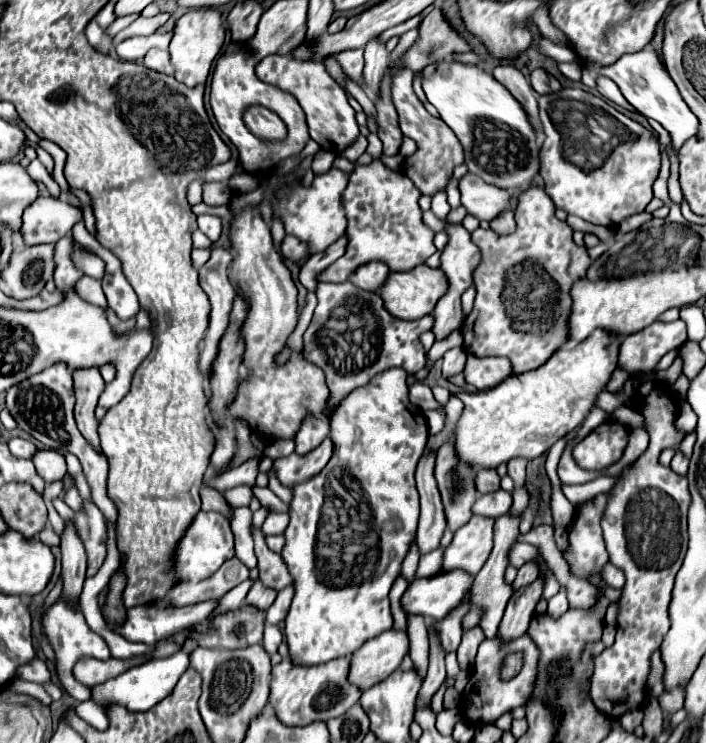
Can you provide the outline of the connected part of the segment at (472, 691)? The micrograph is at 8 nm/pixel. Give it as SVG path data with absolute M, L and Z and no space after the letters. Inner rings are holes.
M527 633L522 634L516 640L512 640L512 642L502 642L500 638L486 638L478 646L478 654L476 654L476 660L472 664L468 684L462 692L460 710L462 710L464 720L468 720L474 726L486 726L486 724L494 724L502 714L510 712L512 708L524 706L528 702L532 690L534 690L534 678L538 674L538 658L540 658L538 648L534 646L534 642L530 642L530 636ZM512 650L522 650L524 652L524 666L522 666L520 674L516 676L516 682L500 682L500 678L498 678L500 660Z

